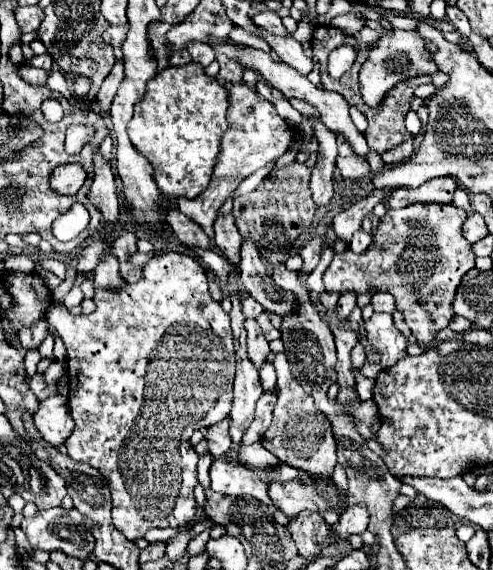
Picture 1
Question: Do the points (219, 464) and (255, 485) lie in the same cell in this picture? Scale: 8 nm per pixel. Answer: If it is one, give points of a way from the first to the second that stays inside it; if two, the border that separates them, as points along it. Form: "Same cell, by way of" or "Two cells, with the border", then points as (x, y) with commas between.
Same cell, by way of (234, 481)

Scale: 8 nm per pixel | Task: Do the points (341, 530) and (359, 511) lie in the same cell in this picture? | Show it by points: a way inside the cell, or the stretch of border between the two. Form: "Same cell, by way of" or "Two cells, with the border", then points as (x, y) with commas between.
Same cell, by way of (352, 523)

